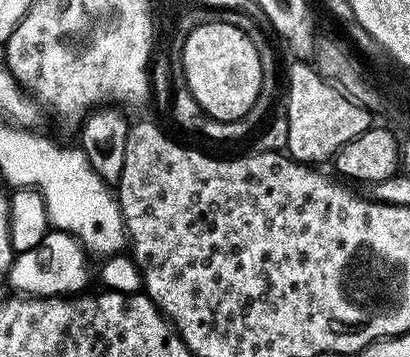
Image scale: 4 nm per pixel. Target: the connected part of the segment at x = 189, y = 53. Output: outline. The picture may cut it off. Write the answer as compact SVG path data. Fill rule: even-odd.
M211 21L199 25L185 40L182 54L185 63L185 78L192 95L195 107L214 120L237 120L242 118L254 106L260 88L264 85L264 67L258 62L258 50L254 50L254 42L237 26L228 25L225 21Z

